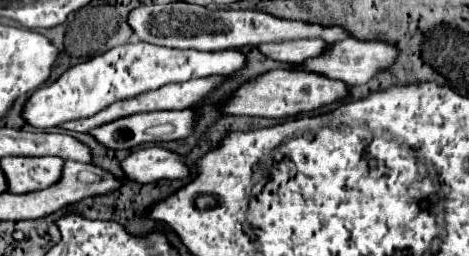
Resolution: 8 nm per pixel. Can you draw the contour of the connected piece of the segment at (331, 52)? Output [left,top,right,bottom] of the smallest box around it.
[295,37,395,85]

